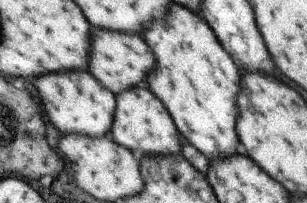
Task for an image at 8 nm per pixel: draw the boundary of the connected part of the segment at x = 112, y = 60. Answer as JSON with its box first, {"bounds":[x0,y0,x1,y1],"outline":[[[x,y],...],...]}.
{"bounds":[87,26,155,95],"outline":[[[91,26],[90,40],[87,70],[104,88],[117,95],[140,84],[146,85],[147,74],[155,67],[155,56],[141,33],[123,33]]]}

